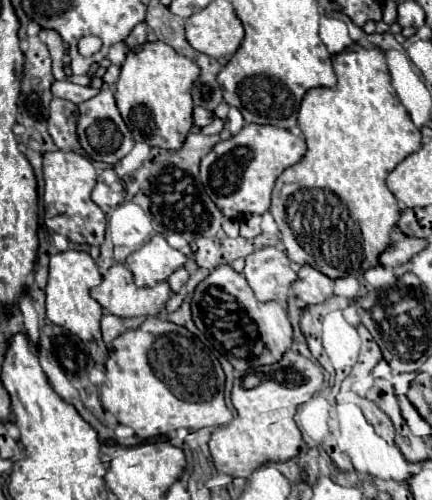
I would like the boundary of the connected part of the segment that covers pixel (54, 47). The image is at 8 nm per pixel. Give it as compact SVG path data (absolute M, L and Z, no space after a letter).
M45 31L43 43L47 45L47 49L51 53L51 59L53 59L53 77L55 79L65 79L65 73L63 73L63 55L65 55L63 39L55 31Z

